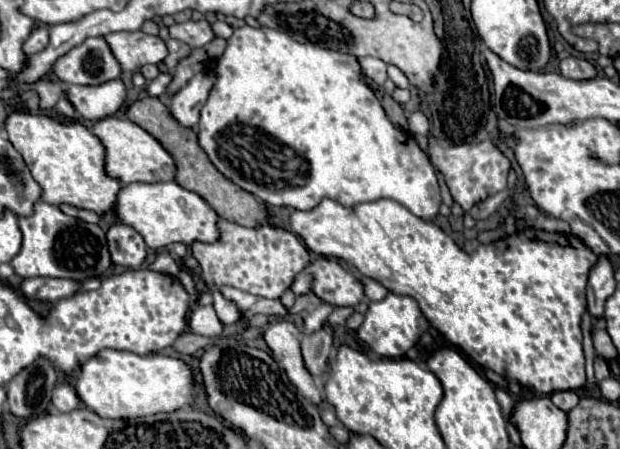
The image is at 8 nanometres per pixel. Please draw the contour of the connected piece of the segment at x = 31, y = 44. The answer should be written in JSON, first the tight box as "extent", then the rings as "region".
{"extent":[22,28,48,56],"region":[[[34,28],[34,30],[30,32],[30,36],[26,38],[22,50],[24,50],[26,56],[36,54],[38,50],[44,50],[44,48],[46,48],[46,42],[48,42],[48,30],[46,30],[46,28]]]}

